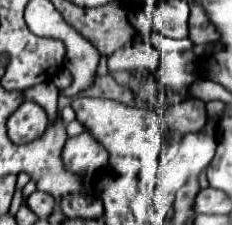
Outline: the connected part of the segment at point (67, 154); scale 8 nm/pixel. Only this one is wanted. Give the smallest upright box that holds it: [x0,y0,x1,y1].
[63,132,109,174]

